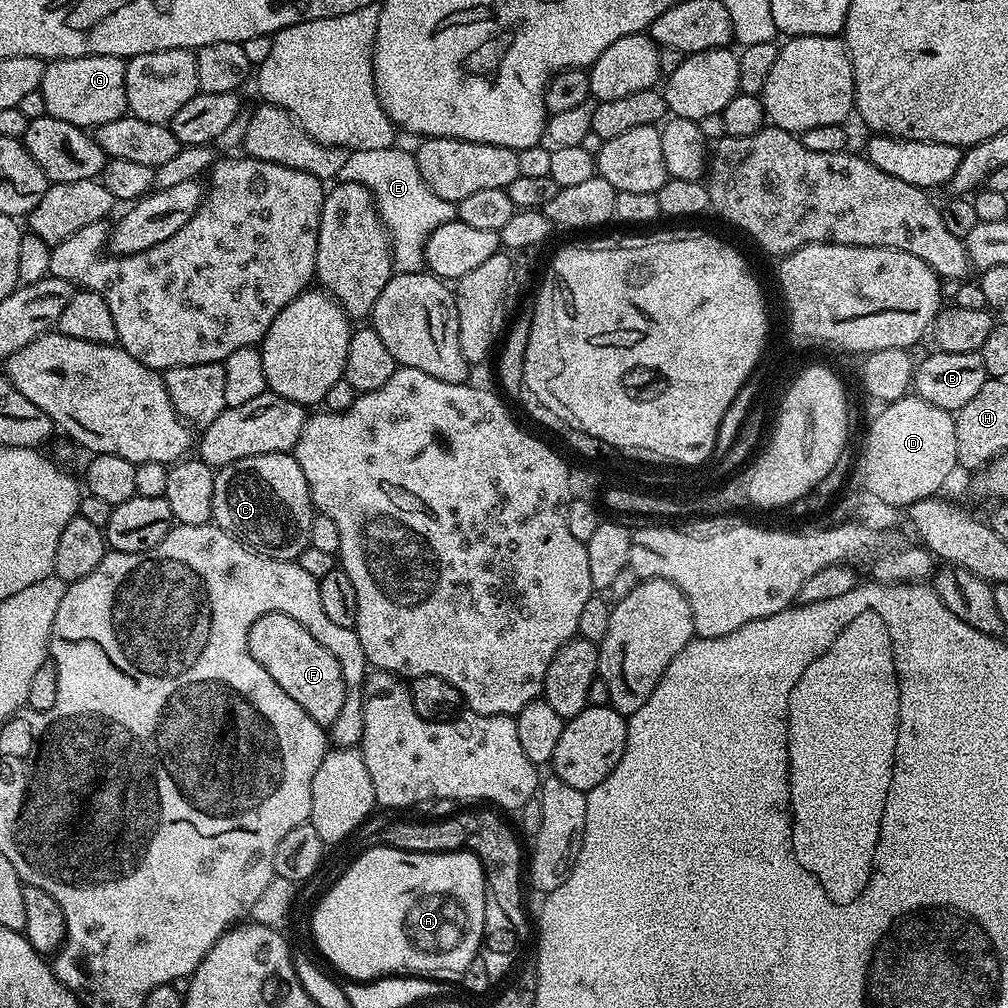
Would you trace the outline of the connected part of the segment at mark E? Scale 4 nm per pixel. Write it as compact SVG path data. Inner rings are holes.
M400 147L348 152L338 176L341 181L349 184L360 184L372 195L376 214L392 246L395 271L418 272L425 267L424 247L428 236L434 234L438 226L456 219L456 205L451 200L438 198L438 194L434 194L434 190L422 182L415 155L409 149L407 152Z

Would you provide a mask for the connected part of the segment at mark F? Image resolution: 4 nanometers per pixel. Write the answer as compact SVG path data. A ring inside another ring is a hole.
M262 614L262 618L258 618L250 626L248 649L252 657L270 674L270 678L274 678L274 682L278 682L278 686L282 686L282 690L286 690L286 694L290 694L290 698L294 698L294 702L298 702L298 706L302 706L302 710L306 710L306 714L314 718L314 722L325 726L336 723L346 695L344 675L334 654L330 654L330 650L326 650L326 646L311 636L306 628L286 614Z

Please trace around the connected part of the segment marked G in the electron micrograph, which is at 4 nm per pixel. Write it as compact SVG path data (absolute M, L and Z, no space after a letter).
M83 56L82 58L66 58L45 63L40 93L42 98L46 98L46 110L49 116L62 118L62 122L76 124L85 130L95 129L106 122L114 122L128 112L126 63L119 56Z

